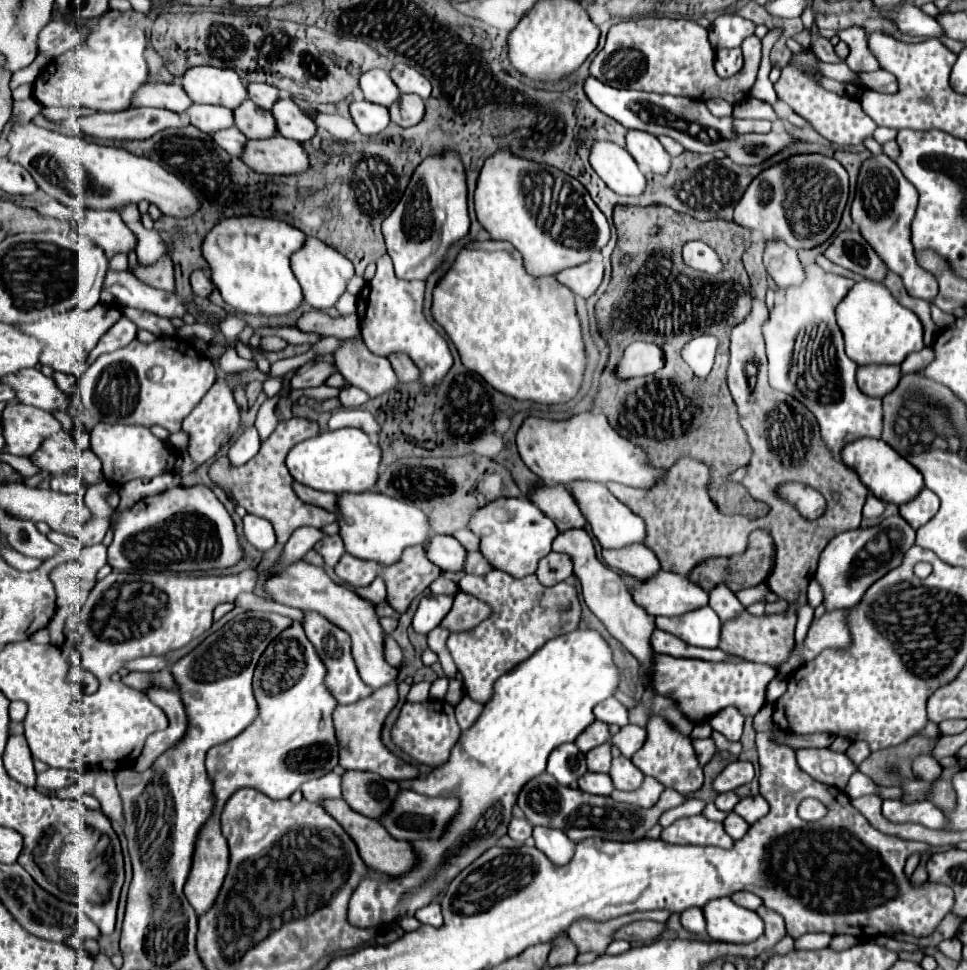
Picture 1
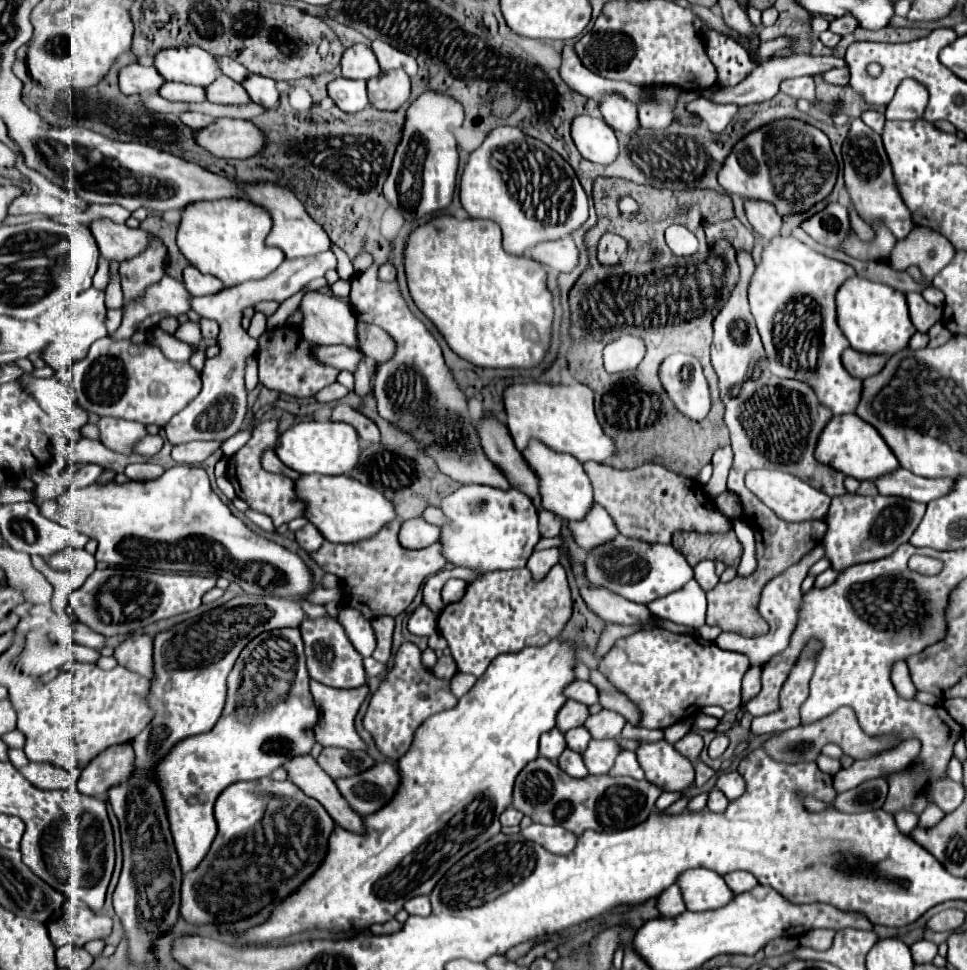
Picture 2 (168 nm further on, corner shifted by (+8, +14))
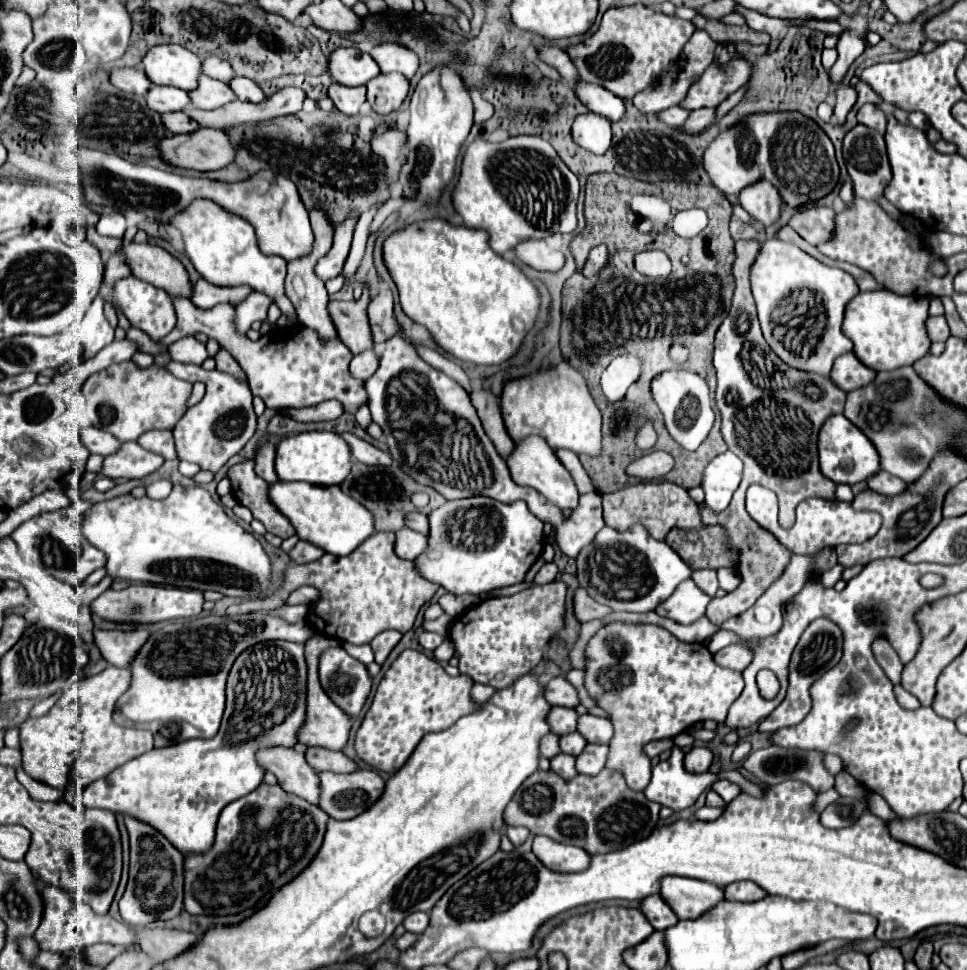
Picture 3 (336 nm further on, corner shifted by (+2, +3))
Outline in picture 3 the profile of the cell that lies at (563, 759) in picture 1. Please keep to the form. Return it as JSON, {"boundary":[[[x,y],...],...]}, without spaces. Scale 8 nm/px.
{"boundary":[[[548,734],[548,736],[544,736],[544,740],[542,740],[542,744],[540,744],[540,754],[544,756],[544,758],[552,758],[552,756],[558,756],[562,750],[560,750],[560,736],[556,736],[556,734]]]}

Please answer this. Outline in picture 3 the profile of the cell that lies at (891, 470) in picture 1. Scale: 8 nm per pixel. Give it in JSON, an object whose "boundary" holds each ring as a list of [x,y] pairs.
{"boundary":[[[842,414],[830,416],[818,436],[818,454],[820,454],[820,470],[826,478],[830,478],[836,484],[858,484],[866,482],[874,474],[882,470],[880,466],[880,456],[876,454],[876,448],[872,442],[860,432],[850,420],[846,420]]]}

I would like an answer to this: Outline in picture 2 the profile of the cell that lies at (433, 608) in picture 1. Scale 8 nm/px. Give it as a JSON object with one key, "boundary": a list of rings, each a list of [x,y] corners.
{"boundary":[[[420,605],[408,619],[408,631],[412,635],[430,637],[432,633],[436,633],[436,615],[426,605]]]}

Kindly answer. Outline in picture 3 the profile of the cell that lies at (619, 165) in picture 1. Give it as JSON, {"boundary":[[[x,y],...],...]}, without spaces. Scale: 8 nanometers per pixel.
{"boundary":[[[596,114],[578,116],[572,126],[572,138],[580,148],[602,156],[608,152],[612,142],[610,122],[604,120],[604,116],[596,116]]]}

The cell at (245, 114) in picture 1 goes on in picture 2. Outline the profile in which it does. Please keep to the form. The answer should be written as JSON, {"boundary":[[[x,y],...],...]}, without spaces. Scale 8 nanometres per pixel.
{"boundary":[[[218,75],[216,81],[206,87],[206,99],[222,105],[242,105],[250,101],[244,87],[236,81],[230,81],[226,75]]]}

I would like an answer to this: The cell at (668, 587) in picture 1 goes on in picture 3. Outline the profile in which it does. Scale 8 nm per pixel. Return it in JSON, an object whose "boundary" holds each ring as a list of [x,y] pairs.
{"boundary":[[[640,524],[628,532],[602,528],[592,544],[580,552],[578,582],[600,604],[624,612],[652,612],[666,602],[680,582],[692,578],[688,564],[666,544],[654,540]]]}

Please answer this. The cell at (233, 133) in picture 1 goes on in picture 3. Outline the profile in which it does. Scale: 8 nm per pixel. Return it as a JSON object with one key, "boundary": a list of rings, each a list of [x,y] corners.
{"boundary":[[[170,112],[170,114],[162,114],[164,126],[172,132],[172,134],[190,134],[196,132],[200,126],[196,124],[196,120],[188,118],[184,112]]]}

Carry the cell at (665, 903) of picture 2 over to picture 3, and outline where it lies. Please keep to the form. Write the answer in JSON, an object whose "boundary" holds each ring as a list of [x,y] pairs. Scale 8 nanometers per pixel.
{"boundary":[[[648,896],[648,900],[644,900],[644,904],[642,904],[642,912],[644,912],[644,916],[648,916],[654,930],[666,930],[678,922],[678,916],[664,902],[662,896]]]}

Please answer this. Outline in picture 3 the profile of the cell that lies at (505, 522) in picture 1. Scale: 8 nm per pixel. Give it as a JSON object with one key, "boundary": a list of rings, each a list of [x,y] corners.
{"boundary":[[[472,496],[464,500],[452,500],[430,512],[430,542],[428,550],[418,556],[416,568],[426,580],[444,586],[452,594],[482,594],[500,586],[512,586],[524,582],[530,566],[540,558],[544,548],[544,524],[530,514],[524,502],[502,504],[486,496]]]}

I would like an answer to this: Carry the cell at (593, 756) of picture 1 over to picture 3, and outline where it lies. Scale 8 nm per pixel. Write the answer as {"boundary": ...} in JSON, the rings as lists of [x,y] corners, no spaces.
{"boundary":[[[572,732],[572,734],[560,738],[560,748],[562,748],[562,752],[564,752],[564,754],[570,754],[570,756],[578,756],[578,754],[584,750],[586,744],[588,744],[588,742],[584,740],[584,736],[580,736],[580,732]]]}

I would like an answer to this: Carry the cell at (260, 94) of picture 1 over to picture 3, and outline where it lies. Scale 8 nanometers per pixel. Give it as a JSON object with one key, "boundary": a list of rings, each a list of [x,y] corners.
{"boundary":[[[210,56],[204,60],[204,74],[214,80],[222,80],[222,82],[230,82],[236,76],[232,66],[226,60],[216,58],[216,56]]]}

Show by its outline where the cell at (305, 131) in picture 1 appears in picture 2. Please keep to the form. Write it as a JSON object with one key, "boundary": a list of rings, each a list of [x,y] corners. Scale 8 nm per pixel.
{"boundary":[[[248,75],[246,81],[242,81],[242,87],[246,89],[246,93],[250,95],[250,99],[266,109],[272,109],[278,105],[280,93],[276,91],[276,83],[270,77],[262,77],[262,75]]]}

